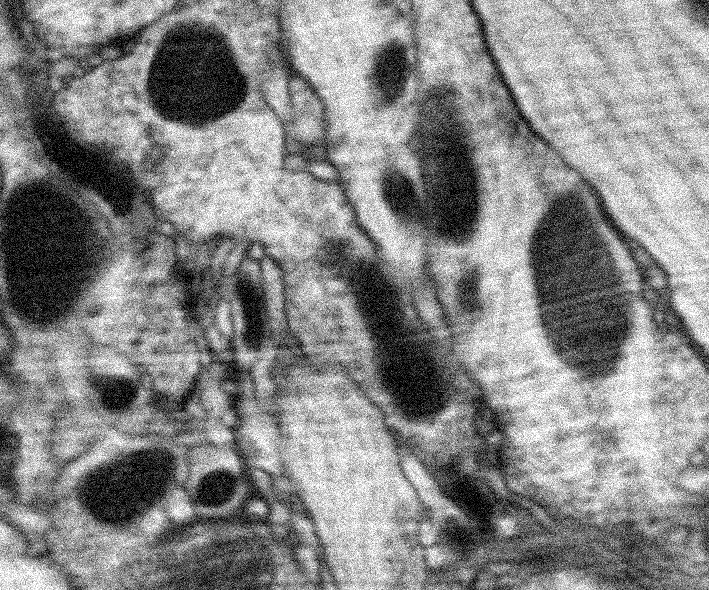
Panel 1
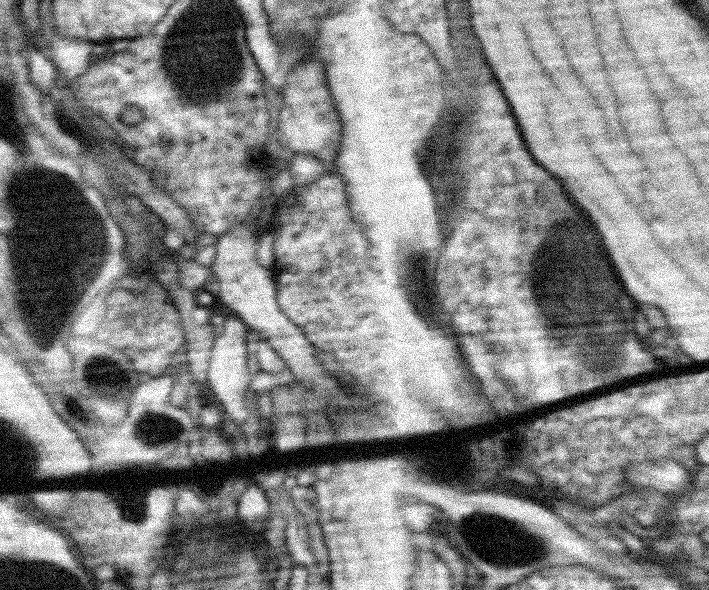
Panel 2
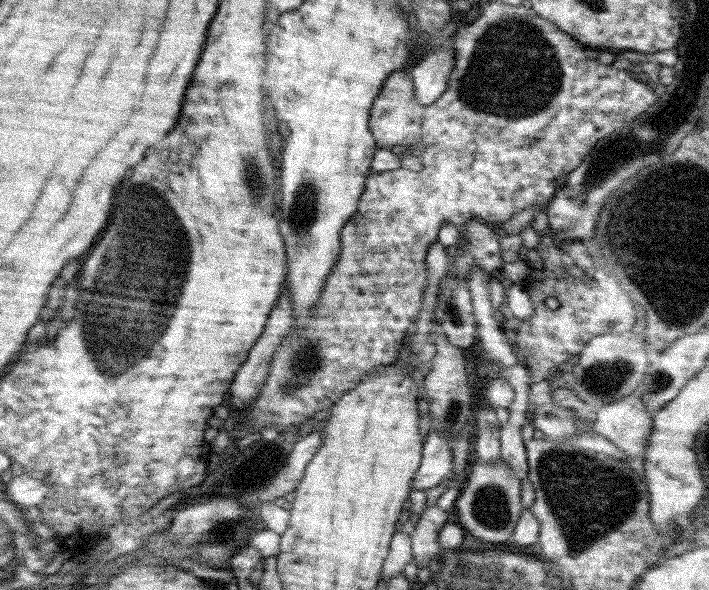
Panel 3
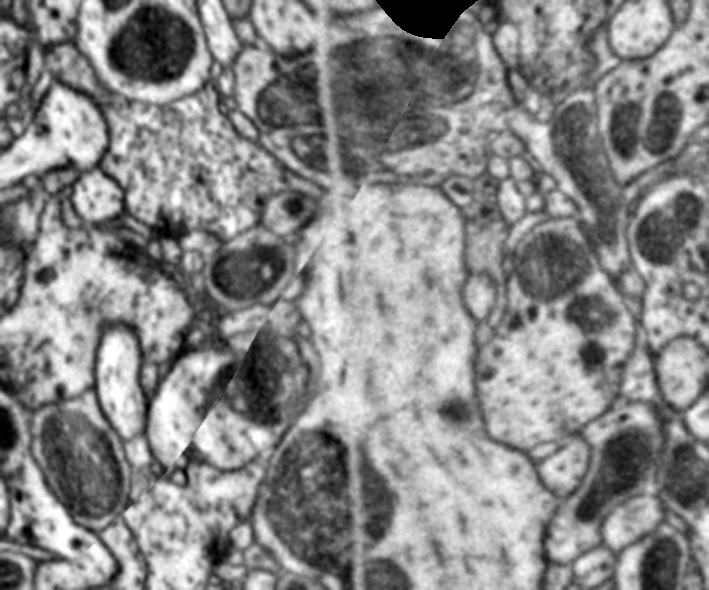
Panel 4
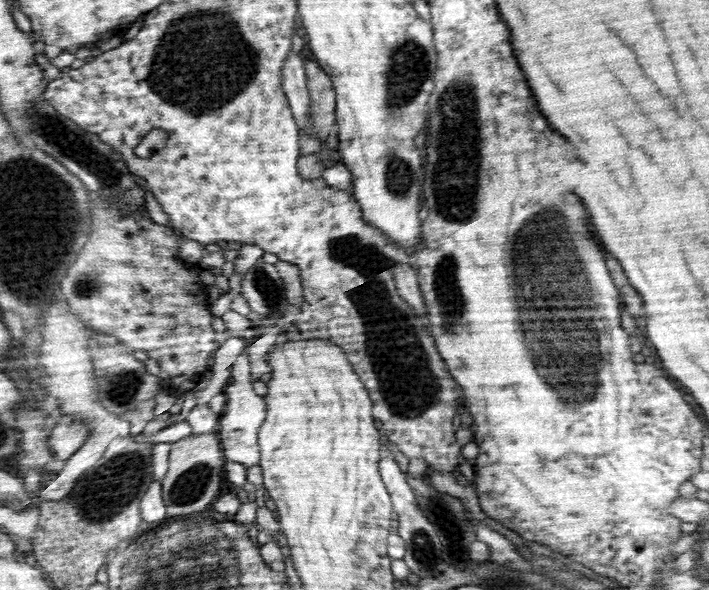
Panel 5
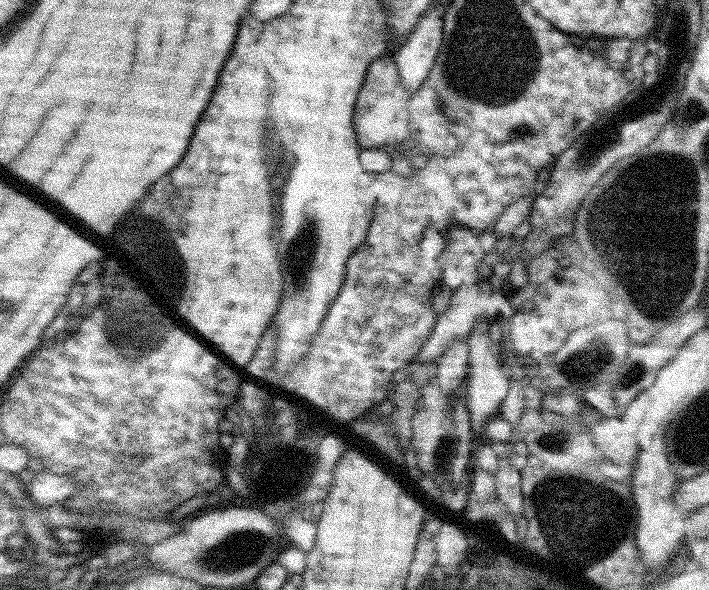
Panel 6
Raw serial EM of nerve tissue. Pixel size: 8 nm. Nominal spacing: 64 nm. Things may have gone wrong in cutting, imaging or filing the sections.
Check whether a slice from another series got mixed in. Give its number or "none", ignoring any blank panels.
4

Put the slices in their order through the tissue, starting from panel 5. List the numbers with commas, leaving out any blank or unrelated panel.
5, 1, 3, 6, 2

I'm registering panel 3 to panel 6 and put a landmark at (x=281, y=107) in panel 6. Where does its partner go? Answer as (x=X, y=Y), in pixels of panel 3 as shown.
(x=270, y=72)

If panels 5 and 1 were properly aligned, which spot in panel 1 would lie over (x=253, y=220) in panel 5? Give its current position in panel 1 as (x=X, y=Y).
(x=242, y=208)

